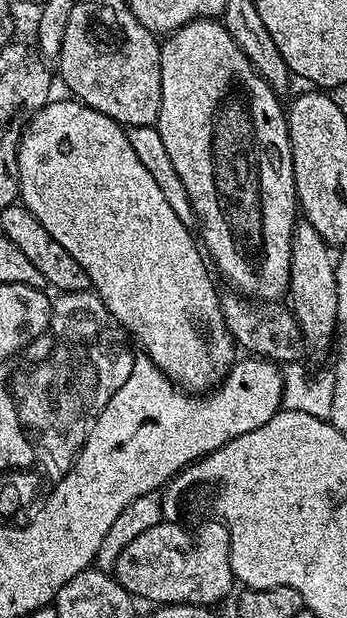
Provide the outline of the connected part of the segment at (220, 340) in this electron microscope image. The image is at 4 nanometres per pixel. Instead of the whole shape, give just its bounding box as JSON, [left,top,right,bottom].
[18,98,238,394]

